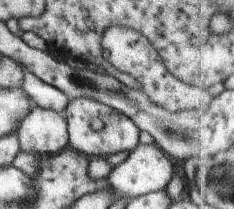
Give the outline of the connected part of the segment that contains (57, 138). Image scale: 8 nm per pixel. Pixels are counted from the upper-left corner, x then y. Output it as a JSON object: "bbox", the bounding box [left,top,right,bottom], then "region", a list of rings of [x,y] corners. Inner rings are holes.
{"bbox":[17,106,69,156],"region":[[[34,106],[21,120],[17,134],[21,151],[36,156],[59,154],[69,146],[68,124],[64,113]]]}

